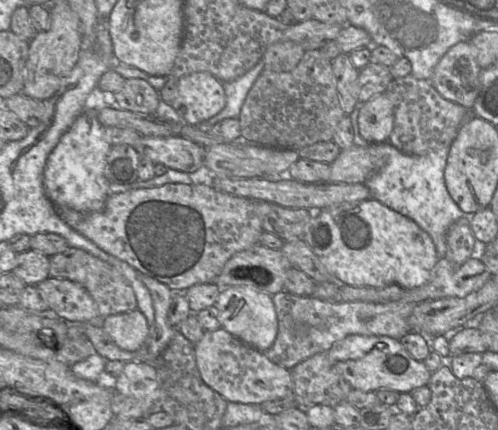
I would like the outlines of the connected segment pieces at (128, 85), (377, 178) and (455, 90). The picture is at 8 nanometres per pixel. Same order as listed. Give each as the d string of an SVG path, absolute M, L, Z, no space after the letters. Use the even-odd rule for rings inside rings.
M139 78L125 79L122 89L113 97L116 108L146 115L155 115L161 99L157 90Z
M385 142L385 147L387 163L364 182L370 190L371 198L417 223L432 238L438 257L445 258L447 231L464 216L445 184L444 171L450 147L433 150L422 156L406 155L389 142Z
M459 42L440 59L429 81L443 98L471 110L480 91L480 71L470 43Z

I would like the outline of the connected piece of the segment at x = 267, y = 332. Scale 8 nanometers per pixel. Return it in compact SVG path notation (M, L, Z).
M230 286L221 290L214 305L221 327L234 337L261 352L272 346L278 332L272 295L250 287Z

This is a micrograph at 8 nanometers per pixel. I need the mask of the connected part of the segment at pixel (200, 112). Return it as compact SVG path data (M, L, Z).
M196 72L177 80L177 95L170 103L190 125L200 125L223 110L223 83L207 72Z

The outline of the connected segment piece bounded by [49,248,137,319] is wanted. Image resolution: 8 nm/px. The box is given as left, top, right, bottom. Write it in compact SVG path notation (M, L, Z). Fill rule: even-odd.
M68 248L49 257L49 260L49 276L68 279L82 285L97 304L100 319L137 309L136 296L129 281L111 264L79 248Z

